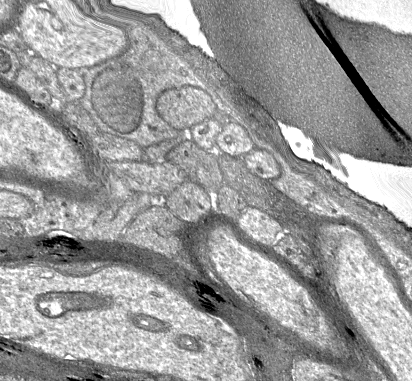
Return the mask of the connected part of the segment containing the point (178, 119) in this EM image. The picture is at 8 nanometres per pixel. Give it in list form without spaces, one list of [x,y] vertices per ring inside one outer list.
[[[186,86],[163,92],[156,101],[156,111],[172,128],[189,132],[192,127],[214,118],[218,109],[206,92]]]

